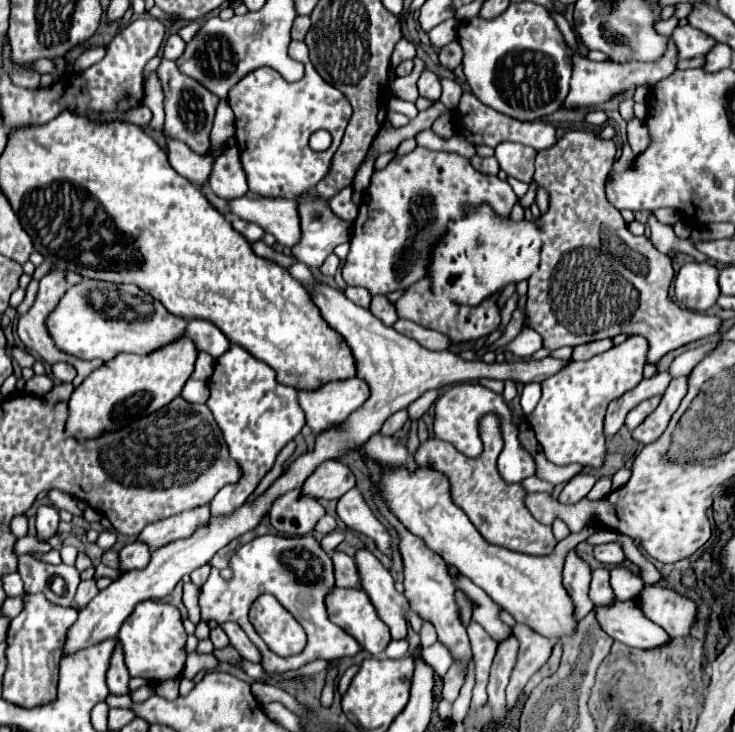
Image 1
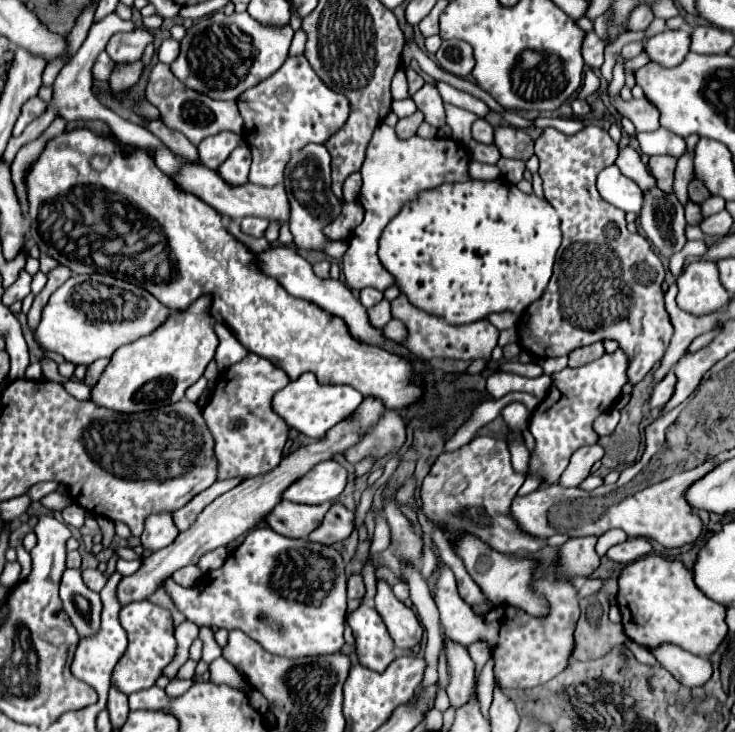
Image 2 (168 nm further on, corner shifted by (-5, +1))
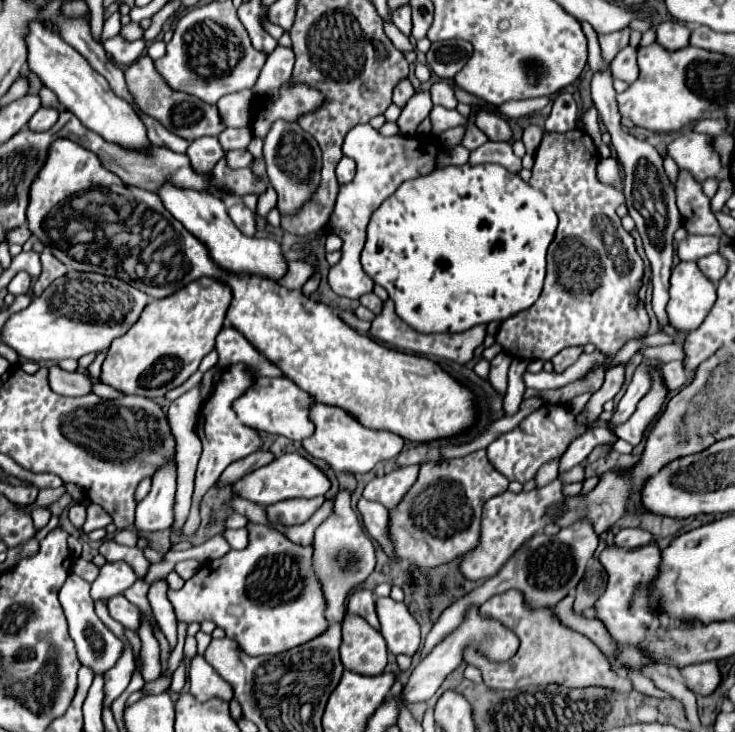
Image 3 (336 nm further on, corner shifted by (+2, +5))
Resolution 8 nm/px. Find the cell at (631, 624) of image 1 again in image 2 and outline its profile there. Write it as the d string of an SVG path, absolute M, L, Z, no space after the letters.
M658 647L654 649L654 657L658 663L674 675L674 679L688 687L700 687L712 677L712 663L706 657L690 655L680 647Z

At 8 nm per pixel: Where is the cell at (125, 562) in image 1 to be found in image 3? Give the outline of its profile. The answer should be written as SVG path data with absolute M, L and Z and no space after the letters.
M167 465L155 473L151 491L137 505L135 529L141 533L155 533L171 529L175 505L175 467Z

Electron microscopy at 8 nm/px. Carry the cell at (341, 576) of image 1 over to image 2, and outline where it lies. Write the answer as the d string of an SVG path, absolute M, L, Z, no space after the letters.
M352 575L348 579L348 599L360 599L362 601L364 593L366 593L366 589L364 589L362 577L360 575Z

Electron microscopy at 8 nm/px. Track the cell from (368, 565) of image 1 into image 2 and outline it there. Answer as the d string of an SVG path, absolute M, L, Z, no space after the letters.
M378 581L376 609L400 651L412 651L412 647L422 641L424 629L418 623L416 613L394 597L386 581Z

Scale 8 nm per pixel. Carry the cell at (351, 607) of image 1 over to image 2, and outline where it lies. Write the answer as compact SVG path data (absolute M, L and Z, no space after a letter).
M360 605L348 617L348 625L354 633L358 663L378 673L384 671L394 661L394 641L390 639L378 611L374 607Z

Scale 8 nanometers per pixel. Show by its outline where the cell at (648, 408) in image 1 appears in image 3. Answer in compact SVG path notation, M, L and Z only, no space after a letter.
M669 361L665 365L661 365L661 375L663 375L663 387L667 387L667 391L679 391L687 377L685 377L685 369L681 361Z

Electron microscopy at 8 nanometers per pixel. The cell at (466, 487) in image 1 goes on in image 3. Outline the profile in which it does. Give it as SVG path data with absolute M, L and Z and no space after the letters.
M485 449L457 459L425 463L405 499L391 511L391 533L397 555L423 569L433 569L473 551L479 545L483 503L505 493L507 487L509 479L491 465Z

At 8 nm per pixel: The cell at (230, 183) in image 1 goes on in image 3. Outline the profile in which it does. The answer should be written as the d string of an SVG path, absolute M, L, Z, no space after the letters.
M237 149L237 151L227 151L225 159L227 159L227 165L231 169L243 169L243 167L249 167L251 165L253 155L247 149L243 149L243 151Z

